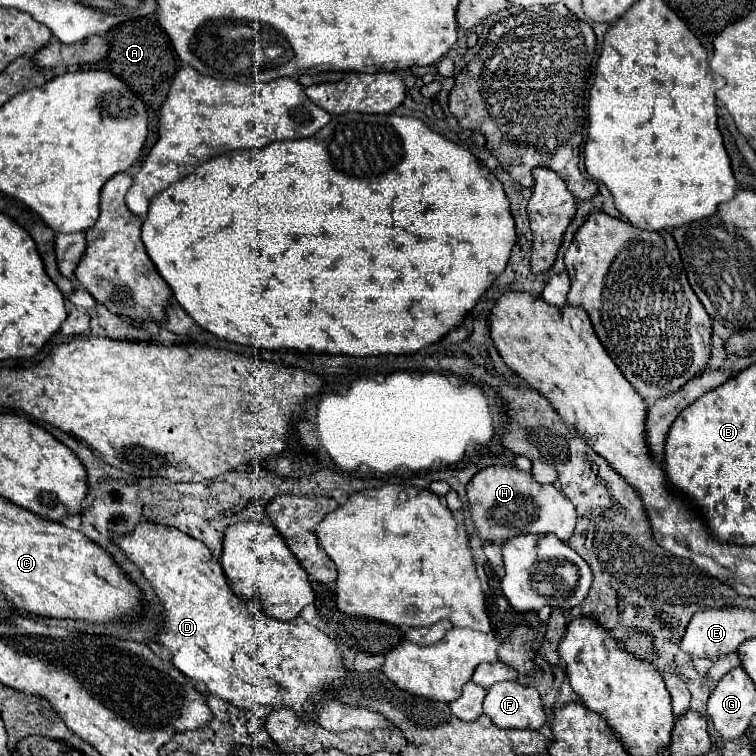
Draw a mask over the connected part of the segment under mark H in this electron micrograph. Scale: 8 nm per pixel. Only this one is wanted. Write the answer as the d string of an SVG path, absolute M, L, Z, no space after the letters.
M490 466L480 470L466 484L468 508L478 536L484 542L500 542L518 534L556 534L566 542L576 526L576 510L572 502L556 488L538 484L530 472L508 466Z

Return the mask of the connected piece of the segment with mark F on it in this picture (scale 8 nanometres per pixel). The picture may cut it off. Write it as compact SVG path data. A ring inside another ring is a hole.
M498 682L488 688L484 714L490 716L500 728L540 730L546 724L538 690L518 682Z

